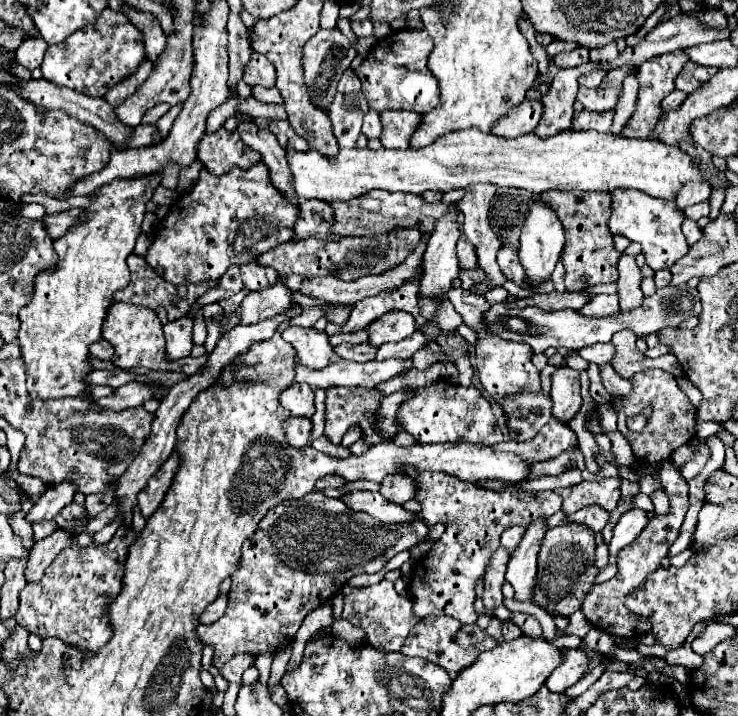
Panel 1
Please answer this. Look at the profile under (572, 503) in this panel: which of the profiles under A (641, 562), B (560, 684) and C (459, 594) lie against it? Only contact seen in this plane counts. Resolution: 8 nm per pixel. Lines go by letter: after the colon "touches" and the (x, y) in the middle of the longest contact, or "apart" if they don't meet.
A: apart
B: apart
C: touches (560, 497)

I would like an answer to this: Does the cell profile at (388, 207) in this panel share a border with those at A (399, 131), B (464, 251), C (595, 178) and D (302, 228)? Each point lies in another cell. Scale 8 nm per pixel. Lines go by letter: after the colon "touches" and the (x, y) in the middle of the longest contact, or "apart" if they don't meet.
A: apart
B: apart
C: touches (374, 190)
D: touches (332, 215)

